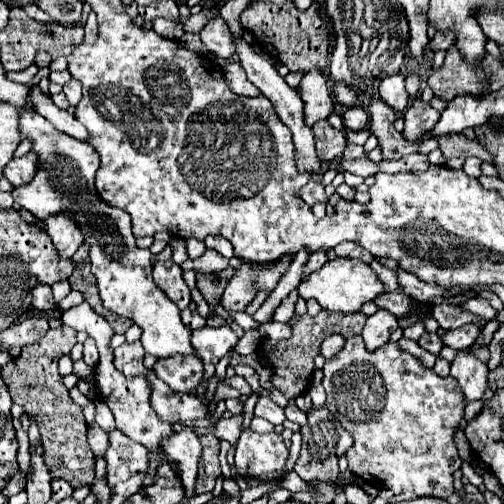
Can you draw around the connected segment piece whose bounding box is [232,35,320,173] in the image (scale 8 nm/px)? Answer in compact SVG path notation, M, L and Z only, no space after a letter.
M232 35L232 43L234 43L234 55L240 59L240 65L244 67L248 79L250 79L256 87L260 87L260 91L274 103L274 107L276 107L276 111L278 111L278 117L280 117L282 123L286 123L286 127L292 131L294 143L296 143L298 153L300 153L300 155L298 155L298 169L300 169L300 171L306 171L306 173L318 173L318 171L320 171L320 159L316 157L316 151L314 151L314 135L312 135L312 131L310 131L310 129L306 127L306 123L304 123L304 103L302 103L300 95L298 95L292 87L286 85L286 81L278 75L274 63L272 63L270 59L266 61L252 45L248 45L248 43L244 41L244 37Z

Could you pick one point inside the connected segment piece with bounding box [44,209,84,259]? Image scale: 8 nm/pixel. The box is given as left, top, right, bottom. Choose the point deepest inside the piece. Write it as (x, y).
(64, 232)

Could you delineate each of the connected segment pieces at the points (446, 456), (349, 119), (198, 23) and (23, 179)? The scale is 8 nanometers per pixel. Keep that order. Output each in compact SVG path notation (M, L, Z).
M360 337L346 341L344 351L334 359L324 363L322 387L326 389L326 407L340 421L340 425L352 435L354 443L346 451L348 467L364 483L370 483L378 489L390 489L398 493L416 493L432 497L450 497L452 473L460 469L462 459L454 443L454 429L464 417L462 395L458 395L458 383L450 377L440 377L434 369L424 367L420 359L400 349L398 343L386 343L376 351L366 351Z
M346 109L342 119L344 119L344 127L350 131L364 131L370 123L366 109Z
M212 5L204 7L204 9L202 9L202 11L198 11L198 13L192 13L192 15L184 21L184 31L198 33L198 31L202 29L202 23L206 23L206 19L208 19L210 15L218 15L218 9L216 9L216 7L212 7Z
M24 155L20 159L12 159L6 167L4 167L4 177L10 181L12 187L30 183L30 177L34 177L36 171L36 163L34 163L34 155Z

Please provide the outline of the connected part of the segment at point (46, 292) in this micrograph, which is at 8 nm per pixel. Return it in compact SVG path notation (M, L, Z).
M38 283L38 287L32 289L32 305L36 309L40 309L40 311L50 311L54 307L54 299L52 299L50 285Z

